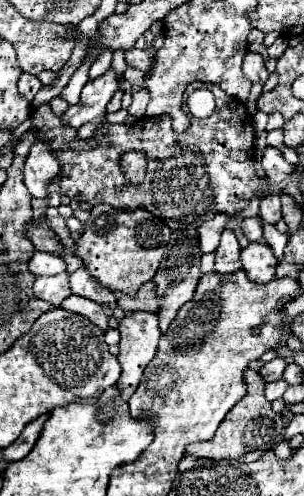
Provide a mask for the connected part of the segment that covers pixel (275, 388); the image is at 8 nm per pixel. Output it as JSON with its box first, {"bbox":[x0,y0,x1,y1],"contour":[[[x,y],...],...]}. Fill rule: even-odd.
{"bbox":[266,380,288,402],"contour":[[[276,380],[276,382],[270,382],[270,384],[266,384],[266,398],[268,398],[270,402],[274,402],[274,400],[282,398],[282,394],[284,394],[284,390],[286,390],[286,388],[288,388],[286,380]]]}

